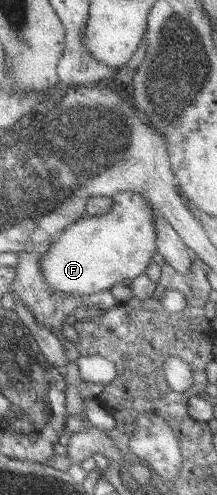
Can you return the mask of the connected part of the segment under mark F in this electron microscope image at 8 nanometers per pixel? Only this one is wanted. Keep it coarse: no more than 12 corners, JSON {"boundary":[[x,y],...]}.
{"boundary":[[117,192],[40,254],[74,297],[141,275],[155,253],[151,204]]}

